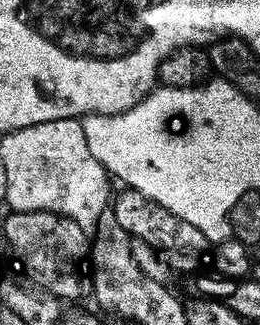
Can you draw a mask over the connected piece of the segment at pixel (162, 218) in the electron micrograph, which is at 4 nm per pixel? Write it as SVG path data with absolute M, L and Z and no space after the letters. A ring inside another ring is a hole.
M124 188L119 198L114 198L113 208L117 215L117 223L125 227L135 241L149 243L159 254L159 260L164 261L171 268L172 274L195 273L198 274L203 268L203 256L208 256L209 242L193 223L185 223L177 219L171 213L160 208L159 205L152 205L146 197L142 197L136 189Z

